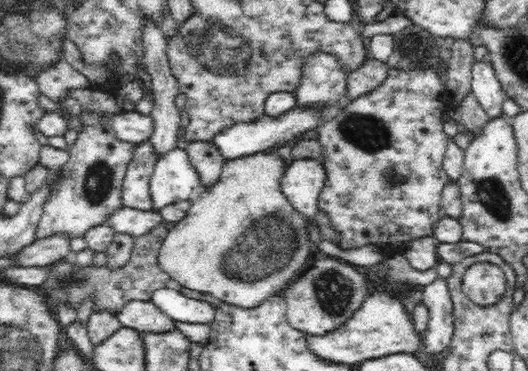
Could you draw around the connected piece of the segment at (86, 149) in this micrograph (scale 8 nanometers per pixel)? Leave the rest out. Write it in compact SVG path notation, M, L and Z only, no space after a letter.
M90 107L82 108L81 113L75 117L80 122L78 140L70 142L69 160L60 168L60 179L44 204L37 227L37 239L57 234L66 235L69 240L83 237L90 228L106 223L115 211L124 207L122 182L138 145L125 143L110 132L111 118L115 114L86 111L92 110Z

